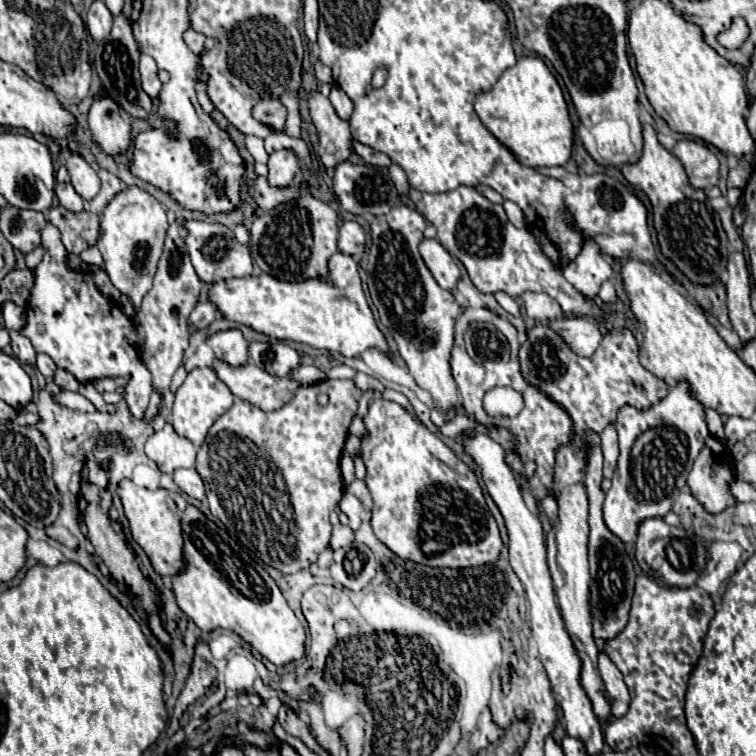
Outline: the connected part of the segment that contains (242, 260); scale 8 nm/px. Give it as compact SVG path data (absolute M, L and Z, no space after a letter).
M183 220L183 228L187 230L185 246L191 256L193 268L201 282L217 282L221 278L235 278L235 276L249 276L253 270L253 260L249 256L249 248L239 244L233 232L221 224L197 222L197 220Z

